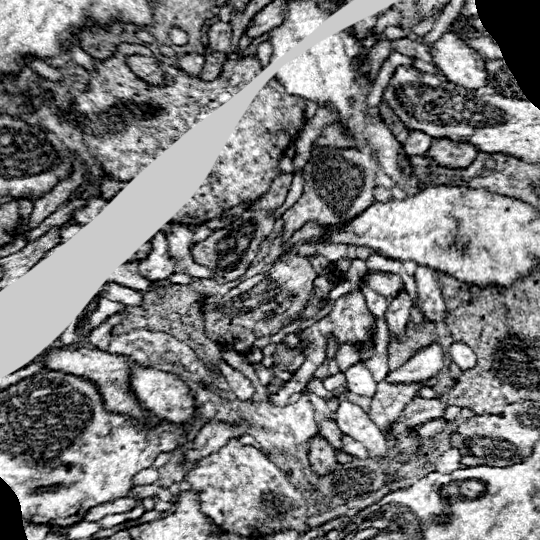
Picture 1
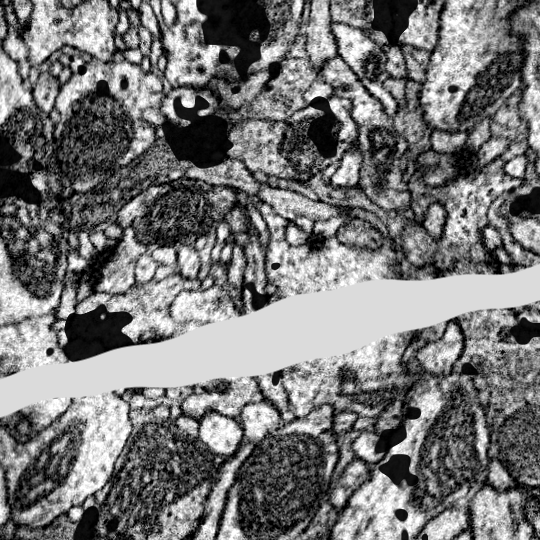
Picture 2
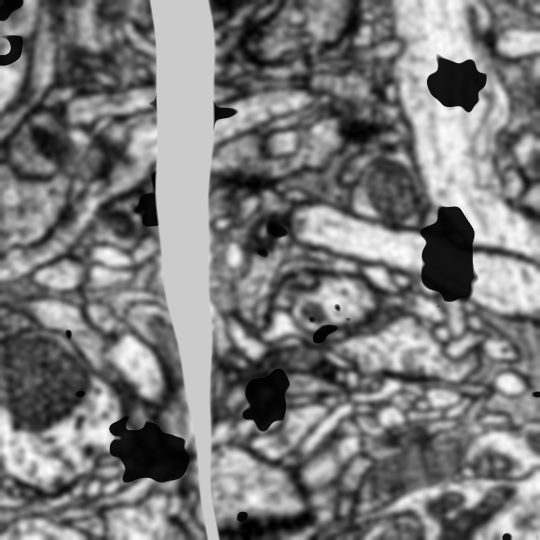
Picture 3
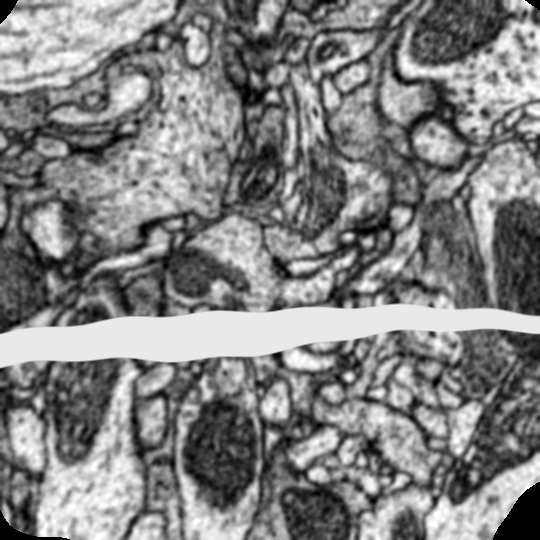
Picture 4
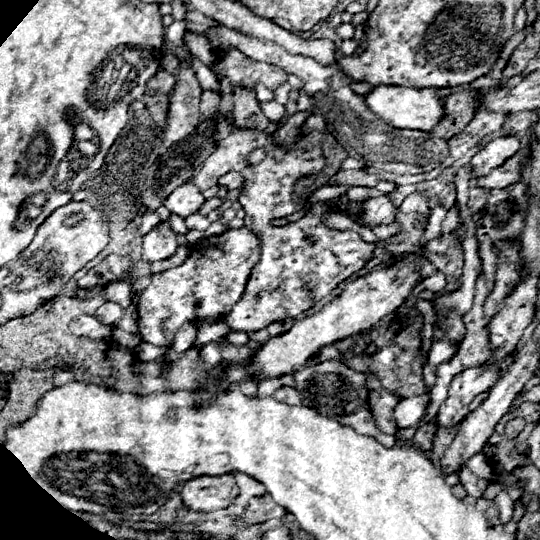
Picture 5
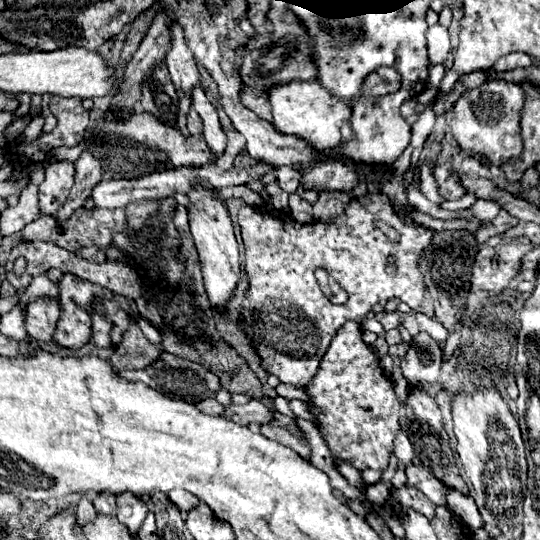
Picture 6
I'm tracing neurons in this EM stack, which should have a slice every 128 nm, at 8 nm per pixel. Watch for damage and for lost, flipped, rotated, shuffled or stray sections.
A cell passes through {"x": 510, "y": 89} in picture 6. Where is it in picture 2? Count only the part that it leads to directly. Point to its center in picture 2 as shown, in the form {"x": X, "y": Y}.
{"x": 92, "y": 28}

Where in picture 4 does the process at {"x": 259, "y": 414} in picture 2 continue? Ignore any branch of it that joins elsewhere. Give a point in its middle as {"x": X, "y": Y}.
{"x": 275, "y": 408}

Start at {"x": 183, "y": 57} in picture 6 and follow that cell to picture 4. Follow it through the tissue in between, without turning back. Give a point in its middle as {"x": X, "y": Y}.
{"x": 330, "y": 100}

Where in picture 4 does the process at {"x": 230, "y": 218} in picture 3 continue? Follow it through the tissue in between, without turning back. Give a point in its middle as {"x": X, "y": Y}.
{"x": 290, "y": 179}

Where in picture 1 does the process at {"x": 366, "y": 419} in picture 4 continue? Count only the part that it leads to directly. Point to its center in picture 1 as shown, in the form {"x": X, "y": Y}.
{"x": 400, "y": 310}

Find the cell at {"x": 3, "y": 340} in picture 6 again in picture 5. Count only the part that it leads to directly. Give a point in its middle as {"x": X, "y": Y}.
{"x": 468, "y": 479}

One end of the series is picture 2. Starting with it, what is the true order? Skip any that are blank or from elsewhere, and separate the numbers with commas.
2, 4, 1, 3, 5, 6

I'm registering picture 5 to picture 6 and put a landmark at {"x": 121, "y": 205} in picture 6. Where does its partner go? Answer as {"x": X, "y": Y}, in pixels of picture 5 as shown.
{"x": 489, "y": 311}

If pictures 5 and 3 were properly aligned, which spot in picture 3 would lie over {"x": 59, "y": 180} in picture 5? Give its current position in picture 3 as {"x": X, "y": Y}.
{"x": 469, "y": 496}

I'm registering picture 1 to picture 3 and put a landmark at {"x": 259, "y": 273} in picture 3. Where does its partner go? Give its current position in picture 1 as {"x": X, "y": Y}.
{"x": 219, "y": 294}

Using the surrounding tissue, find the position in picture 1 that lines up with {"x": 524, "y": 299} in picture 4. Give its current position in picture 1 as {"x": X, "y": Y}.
{"x": 289, "y": 511}

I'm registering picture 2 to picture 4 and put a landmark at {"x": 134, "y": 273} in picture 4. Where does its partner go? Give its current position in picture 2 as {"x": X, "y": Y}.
{"x": 436, "y": 394}

